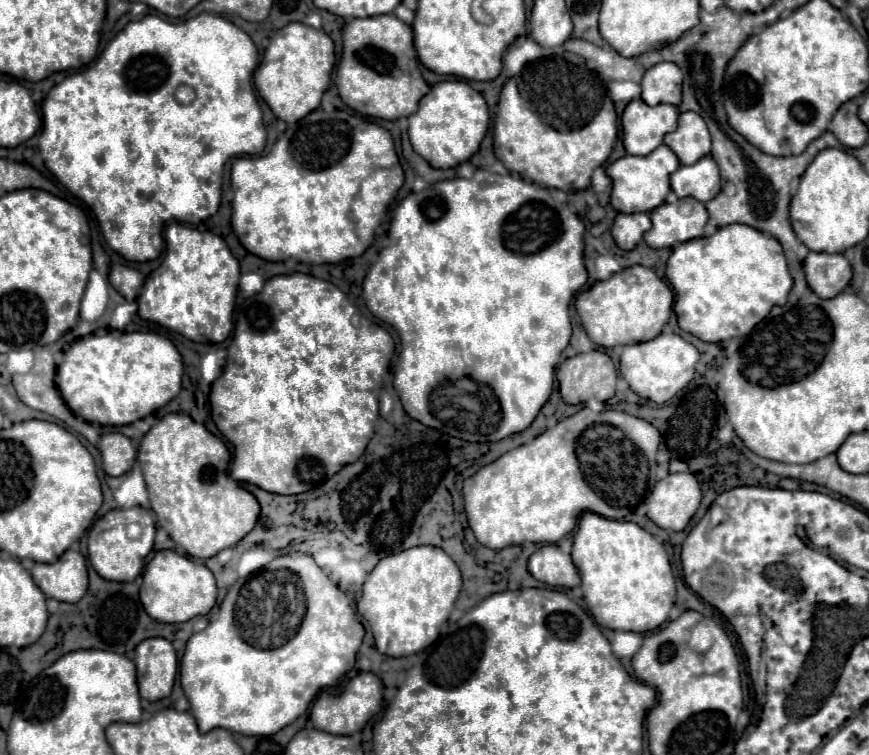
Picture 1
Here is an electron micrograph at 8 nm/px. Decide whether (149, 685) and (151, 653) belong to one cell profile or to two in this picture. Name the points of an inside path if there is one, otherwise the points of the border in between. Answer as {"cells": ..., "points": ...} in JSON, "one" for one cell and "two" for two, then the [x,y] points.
{"cells":"one","points":[[154,669]]}

